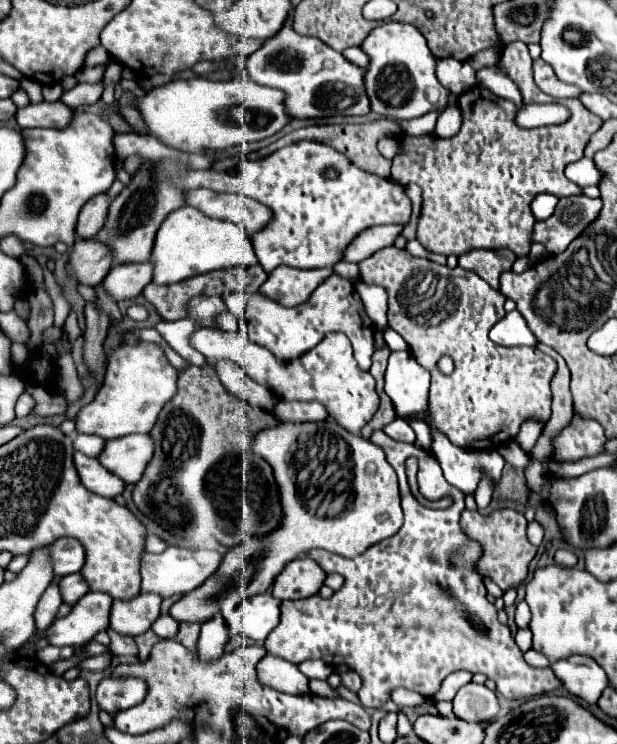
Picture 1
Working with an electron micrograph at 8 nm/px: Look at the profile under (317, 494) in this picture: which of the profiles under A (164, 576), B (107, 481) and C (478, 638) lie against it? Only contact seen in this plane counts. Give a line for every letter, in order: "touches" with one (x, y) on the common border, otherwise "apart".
A: touches (207, 578)
B: apart
C: touches (400, 506)

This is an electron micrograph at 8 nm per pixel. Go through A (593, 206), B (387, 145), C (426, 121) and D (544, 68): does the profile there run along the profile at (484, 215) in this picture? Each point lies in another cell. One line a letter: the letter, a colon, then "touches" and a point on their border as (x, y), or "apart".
A: touches (570, 195)
B: touches (398, 149)
C: touches (418, 135)
D: touches (545, 92)

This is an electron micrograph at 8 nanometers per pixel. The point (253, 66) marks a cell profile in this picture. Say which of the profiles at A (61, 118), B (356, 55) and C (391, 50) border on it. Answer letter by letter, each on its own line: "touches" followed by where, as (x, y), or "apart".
A: apart
B: touches (350, 62)
C: touches (364, 89)

